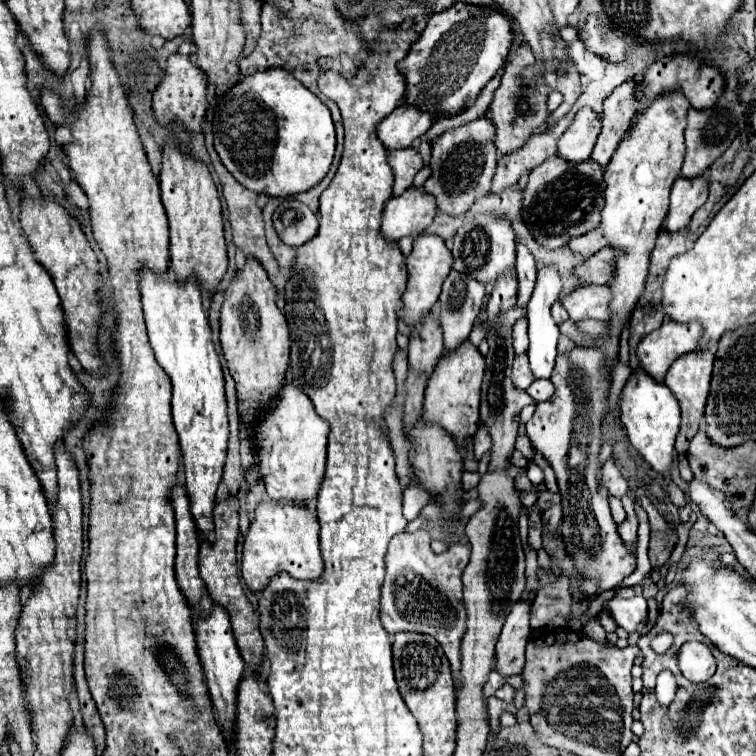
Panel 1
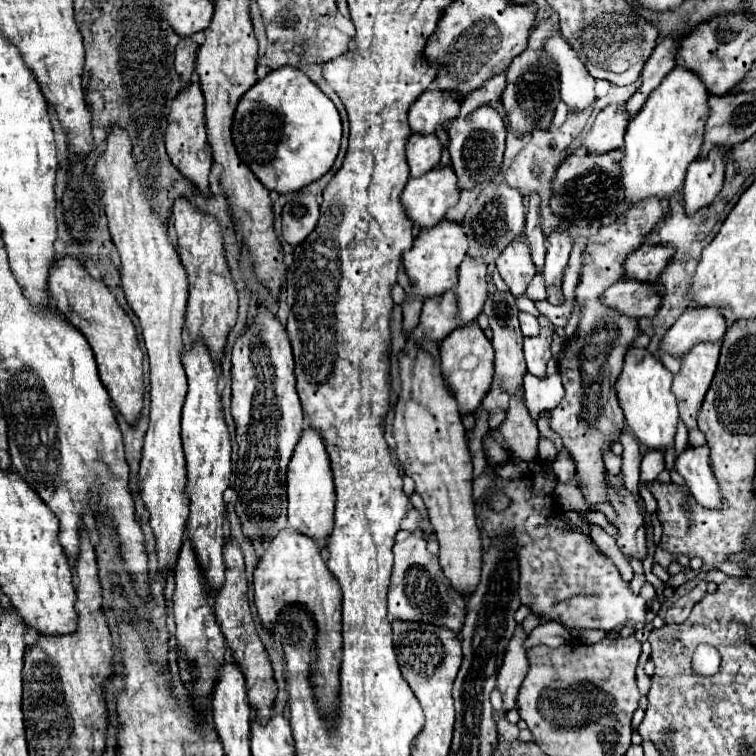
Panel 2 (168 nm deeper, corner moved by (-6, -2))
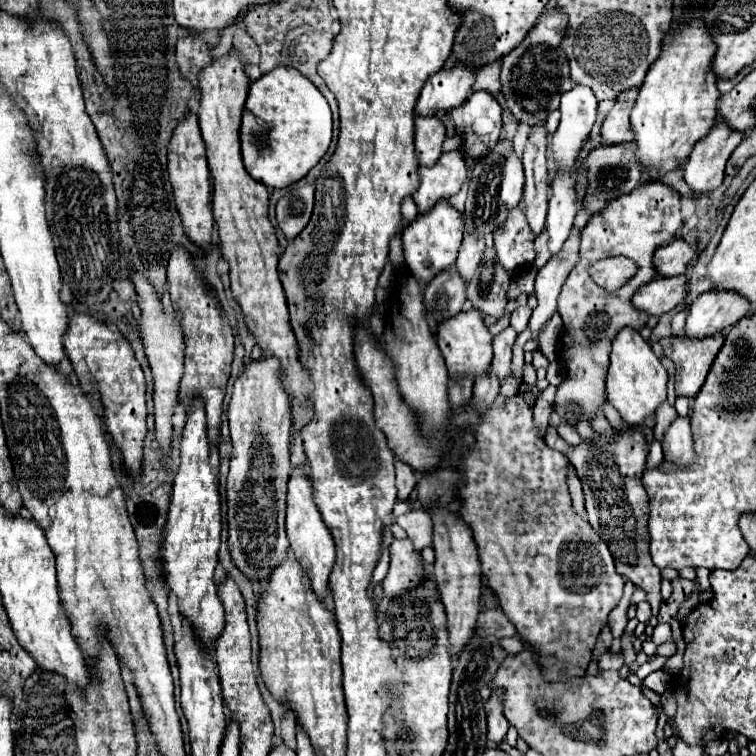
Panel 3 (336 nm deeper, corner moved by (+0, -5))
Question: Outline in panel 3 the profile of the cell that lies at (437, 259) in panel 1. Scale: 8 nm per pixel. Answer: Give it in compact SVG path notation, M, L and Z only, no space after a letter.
M440 201L440 205L436 205L436 209L432 209L432 213L426 213L424 217L420 217L418 213L418 217L412 223L408 223L402 231L404 257L408 269L418 281L428 283L440 271L446 271L456 263L462 239L464 239L464 215L456 211L448 201Z

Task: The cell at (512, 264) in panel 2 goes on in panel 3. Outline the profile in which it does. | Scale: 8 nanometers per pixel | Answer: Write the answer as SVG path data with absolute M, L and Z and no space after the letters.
M518 205L512 213L508 213L508 221L504 221L504 225L500 225L494 233L494 247L502 267L514 273L520 267L532 265L536 259L534 239L536 235L524 217L524 209Z

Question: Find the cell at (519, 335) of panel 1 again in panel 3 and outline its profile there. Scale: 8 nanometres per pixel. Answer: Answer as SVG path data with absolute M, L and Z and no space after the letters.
M520 305L520 307L516 307L516 309L512 311L510 325L512 325L518 333L522 333L522 331L526 329L528 321L530 321L530 315L532 315L532 309L530 309L528 305Z

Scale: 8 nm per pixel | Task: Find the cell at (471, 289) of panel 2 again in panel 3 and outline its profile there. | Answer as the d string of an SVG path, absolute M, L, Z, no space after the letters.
M464 237L460 253L458 253L458 261L456 261L456 271L460 273L460 277L464 281L470 281L480 259L484 253L484 239L482 237Z

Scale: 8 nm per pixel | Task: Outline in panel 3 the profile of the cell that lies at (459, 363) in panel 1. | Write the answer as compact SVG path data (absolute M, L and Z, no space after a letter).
M478 309L460 311L456 317L450 317L448 321L438 325L436 331L438 347L444 355L446 367L450 375L482 375L490 363L492 363L492 335L488 327L484 325L484 315Z

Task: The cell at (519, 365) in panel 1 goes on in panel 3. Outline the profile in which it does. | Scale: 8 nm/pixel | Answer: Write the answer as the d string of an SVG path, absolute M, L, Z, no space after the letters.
M572 229L560 253L556 253L556 257L550 257L550 261L538 271L536 277L538 307L530 317L530 329L534 331L534 339L538 337L544 323L552 317L552 313L556 313L556 299L560 295L560 289L580 259L578 247L580 247L580 233Z

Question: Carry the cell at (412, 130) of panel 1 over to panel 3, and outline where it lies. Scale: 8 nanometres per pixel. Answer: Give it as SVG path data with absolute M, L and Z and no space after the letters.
M464 65L442 67L426 79L416 103L416 115L442 115L456 109L468 99L468 93L472 93L472 81L476 81L476 73L464 69Z

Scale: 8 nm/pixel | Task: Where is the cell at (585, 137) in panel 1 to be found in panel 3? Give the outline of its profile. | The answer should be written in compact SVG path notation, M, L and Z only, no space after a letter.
M632 87L618 95L614 109L608 113L608 117L602 123L602 143L624 143L632 141L632 127L630 127L630 111L638 97L638 87Z

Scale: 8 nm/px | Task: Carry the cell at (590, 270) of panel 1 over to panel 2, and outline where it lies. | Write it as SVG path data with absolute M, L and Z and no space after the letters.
M642 244L638 250L626 256L624 260L624 278L638 280L638 282L652 282L658 278L662 268L674 256L670 246L648 246Z

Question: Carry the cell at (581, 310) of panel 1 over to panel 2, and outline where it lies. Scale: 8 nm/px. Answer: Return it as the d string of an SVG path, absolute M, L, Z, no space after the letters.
M620 280L612 284L602 294L602 304L618 310L624 316L630 318L652 318L656 314L656 308L660 306L660 286L634 282L634 280Z

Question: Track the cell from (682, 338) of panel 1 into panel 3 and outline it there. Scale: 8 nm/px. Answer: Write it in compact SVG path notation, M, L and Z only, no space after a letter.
M724 289L706 291L688 309L686 335L694 339L710 337L750 313L752 307L740 297L740 293L724 293Z

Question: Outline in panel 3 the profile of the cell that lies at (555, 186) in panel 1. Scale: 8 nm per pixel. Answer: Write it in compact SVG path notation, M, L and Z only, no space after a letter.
M636 141L630 143L616 143L616 145L600 145L598 149L594 149L588 159L584 161L586 173L588 173L588 191L584 201L580 201L580 207L588 207L592 213L600 211L608 201L630 193L632 189L636 189L640 185L642 173L640 173L640 165L636 165Z

